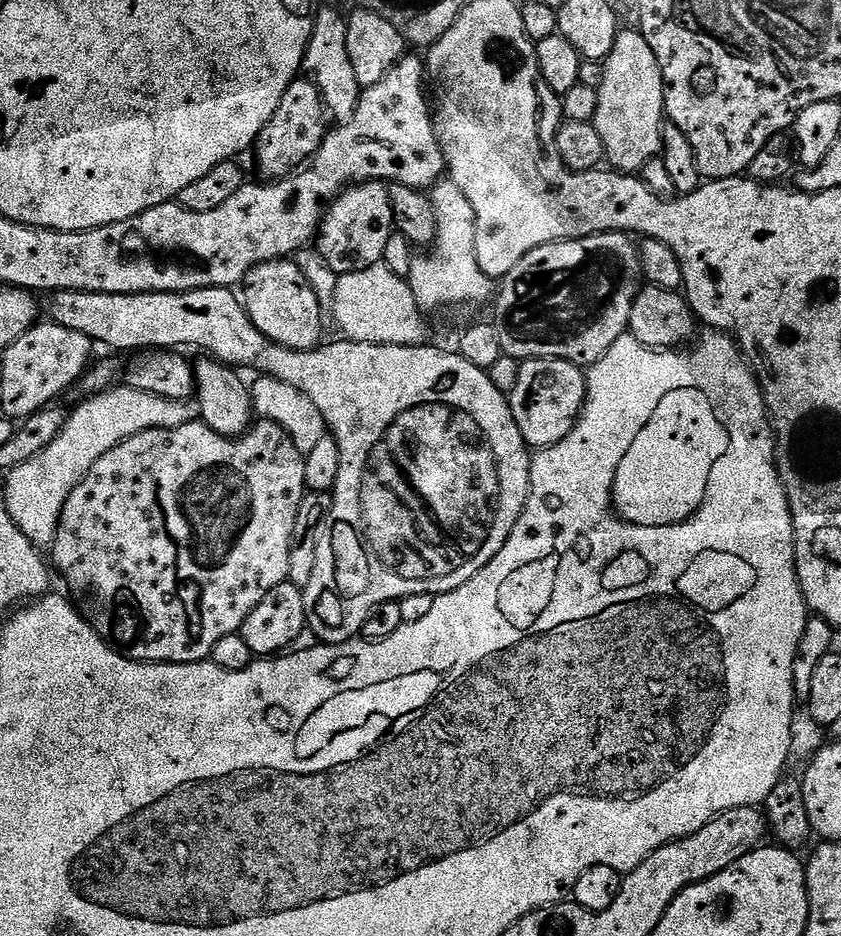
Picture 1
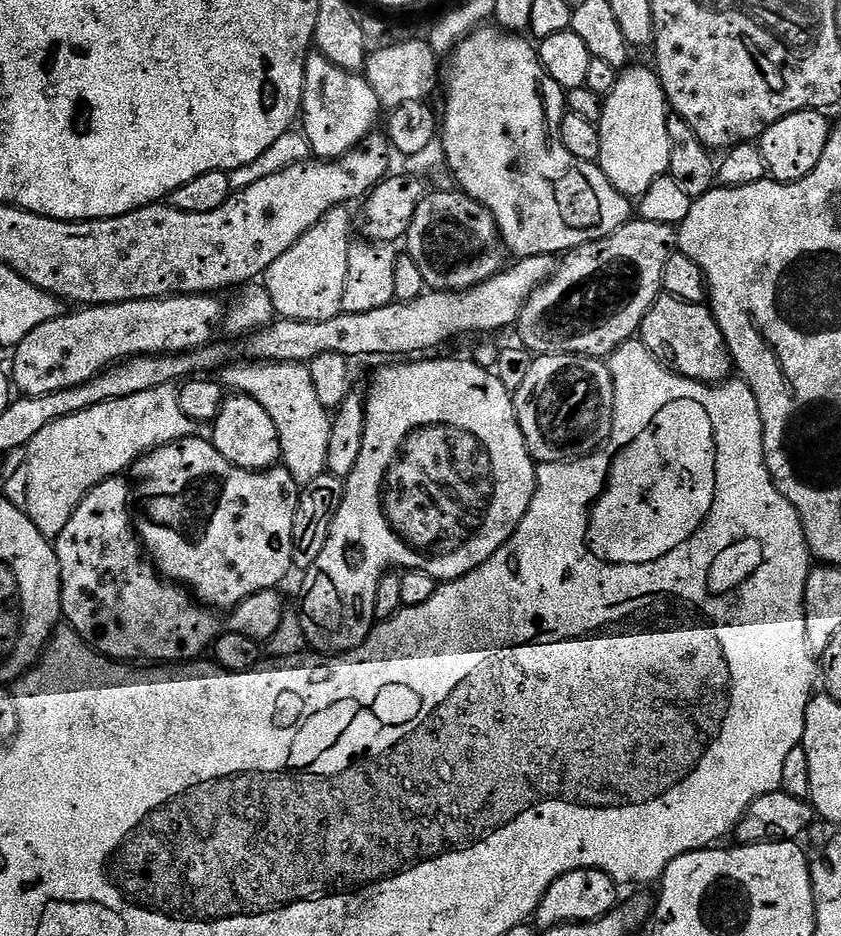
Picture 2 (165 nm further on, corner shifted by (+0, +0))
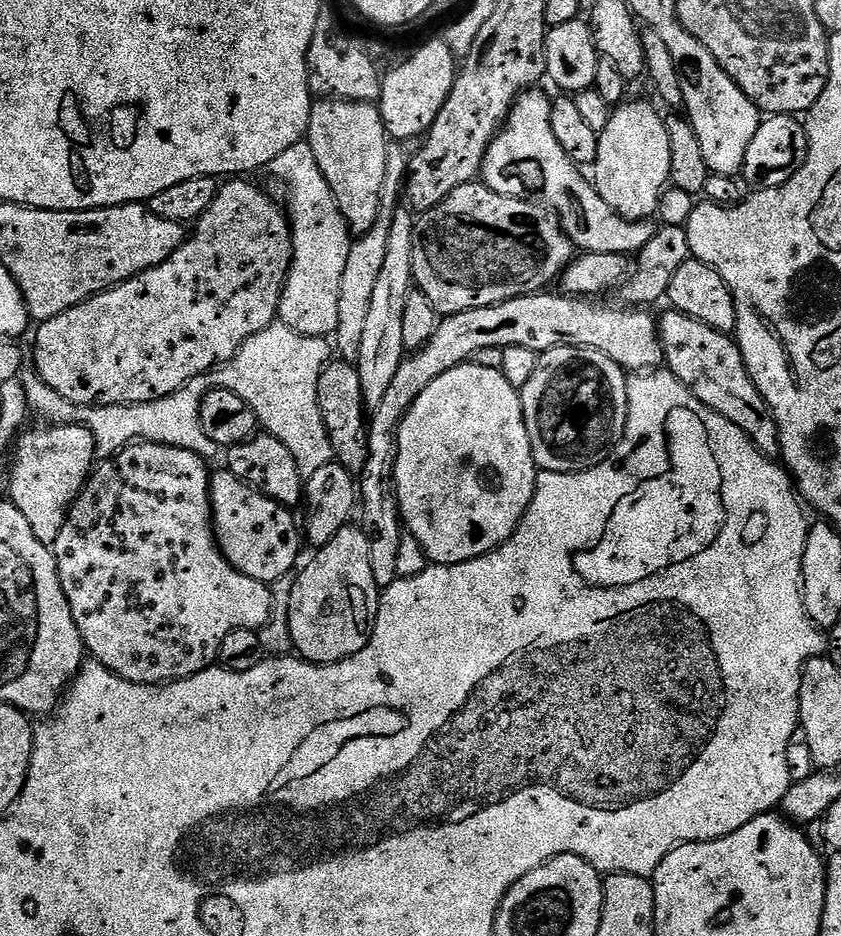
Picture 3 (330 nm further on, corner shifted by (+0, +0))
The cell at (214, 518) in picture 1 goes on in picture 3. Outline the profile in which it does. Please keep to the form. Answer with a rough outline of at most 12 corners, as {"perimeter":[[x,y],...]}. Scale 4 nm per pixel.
{"perimeter":[[213,471],[212,530],[230,566],[271,586],[297,567],[291,507]]}

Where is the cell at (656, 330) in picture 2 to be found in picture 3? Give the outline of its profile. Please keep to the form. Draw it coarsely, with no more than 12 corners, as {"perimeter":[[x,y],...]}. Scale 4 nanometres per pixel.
{"perimeter":[[675,310],[659,313],[667,371],[763,456],[778,422],[742,350]]}

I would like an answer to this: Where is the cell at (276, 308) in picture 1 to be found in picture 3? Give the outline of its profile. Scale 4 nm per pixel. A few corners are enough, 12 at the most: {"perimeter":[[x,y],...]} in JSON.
{"perimeter":[[332,362],[318,406],[335,463],[360,473],[368,453],[362,381]]}

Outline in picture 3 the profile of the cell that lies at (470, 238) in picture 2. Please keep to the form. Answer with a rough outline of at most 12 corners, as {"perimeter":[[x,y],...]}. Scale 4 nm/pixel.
{"perimeter":[[482,182],[419,213],[412,279],[441,317],[555,285],[560,217]]}

